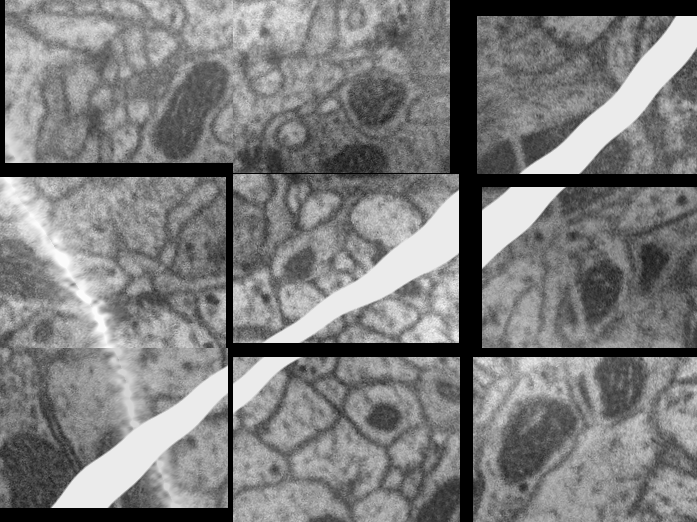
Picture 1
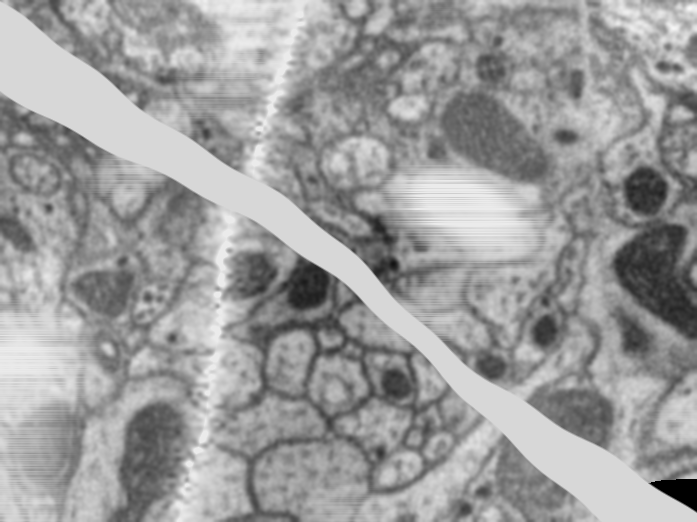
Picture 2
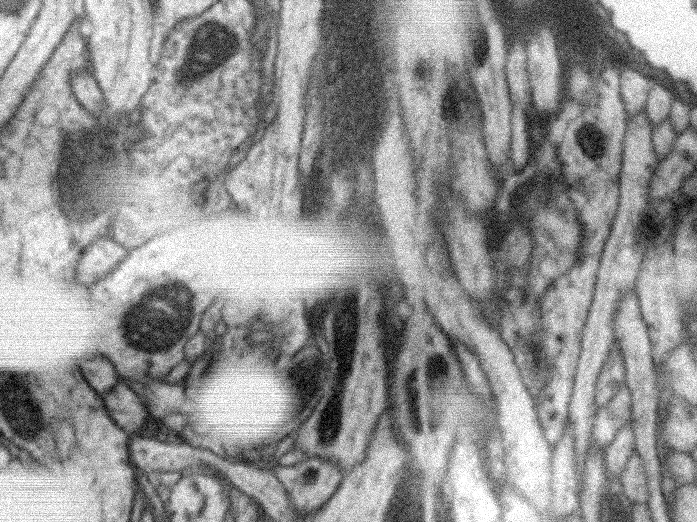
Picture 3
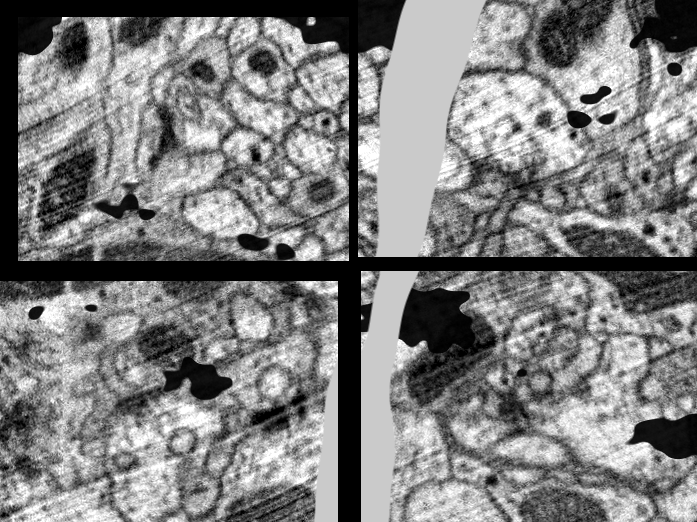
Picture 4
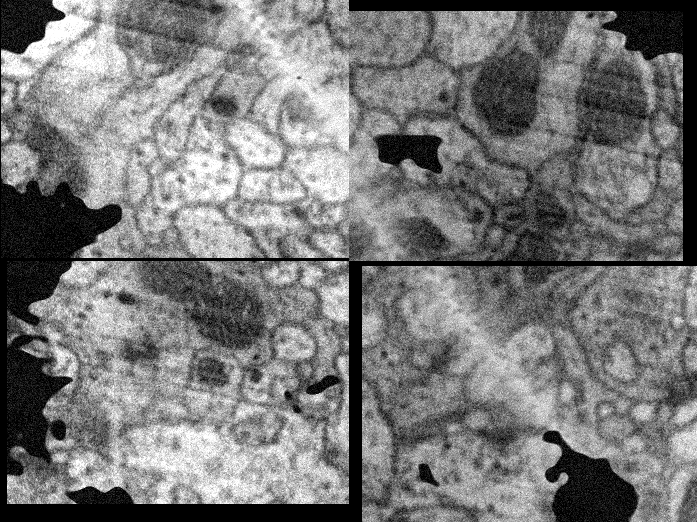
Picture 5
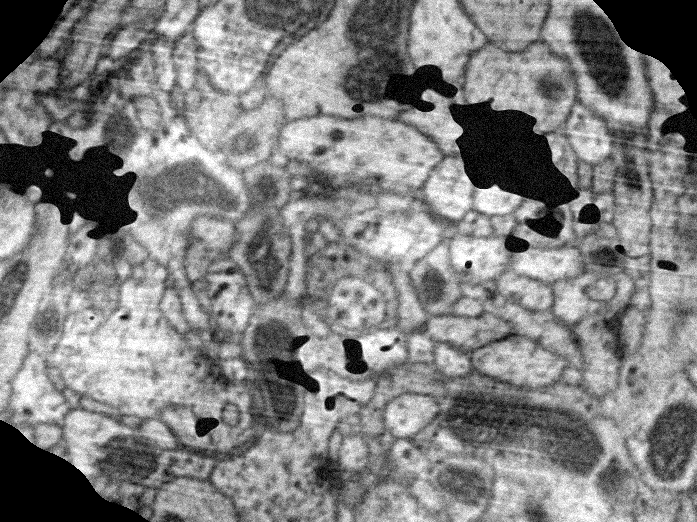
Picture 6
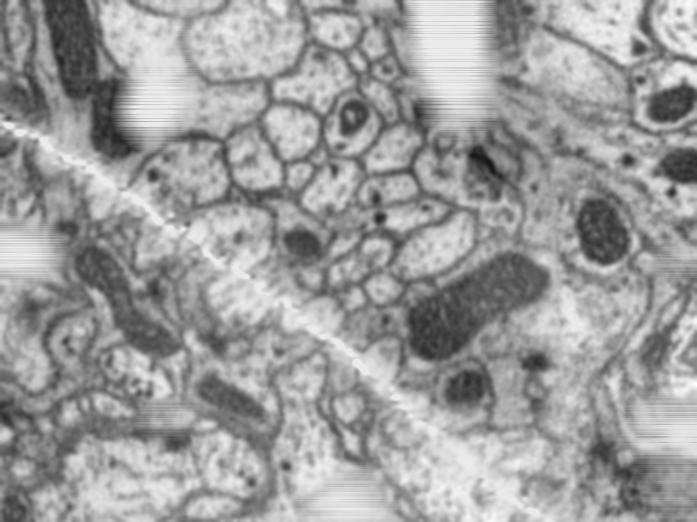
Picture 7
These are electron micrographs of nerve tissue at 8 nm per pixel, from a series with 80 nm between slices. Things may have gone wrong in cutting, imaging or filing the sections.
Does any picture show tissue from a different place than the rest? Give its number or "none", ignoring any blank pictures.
3

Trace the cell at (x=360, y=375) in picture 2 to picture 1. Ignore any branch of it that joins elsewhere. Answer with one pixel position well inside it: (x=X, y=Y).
(x=302, y=414)

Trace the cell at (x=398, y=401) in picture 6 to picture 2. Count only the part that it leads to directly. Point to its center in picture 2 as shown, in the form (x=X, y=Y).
(x=412, y=108)

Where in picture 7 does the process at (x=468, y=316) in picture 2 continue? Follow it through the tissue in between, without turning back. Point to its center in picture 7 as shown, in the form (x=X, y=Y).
(x=396, y=144)

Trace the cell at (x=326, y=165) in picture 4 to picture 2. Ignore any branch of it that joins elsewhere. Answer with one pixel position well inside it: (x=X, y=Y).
(x=361, y=322)

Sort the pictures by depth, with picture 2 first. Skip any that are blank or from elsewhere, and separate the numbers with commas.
2, 5, 7, 6, 4, 1

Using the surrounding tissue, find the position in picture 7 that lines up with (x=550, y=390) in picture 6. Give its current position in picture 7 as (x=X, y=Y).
(x=472, y=254)

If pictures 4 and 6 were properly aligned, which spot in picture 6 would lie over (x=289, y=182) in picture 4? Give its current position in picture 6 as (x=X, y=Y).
(x=470, y=300)

